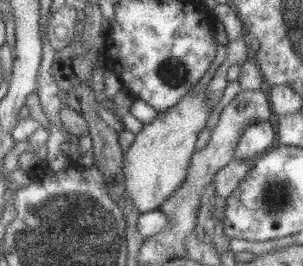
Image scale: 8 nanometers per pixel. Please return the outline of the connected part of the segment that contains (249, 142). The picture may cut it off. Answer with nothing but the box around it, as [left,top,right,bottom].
[232,121,276,160]

